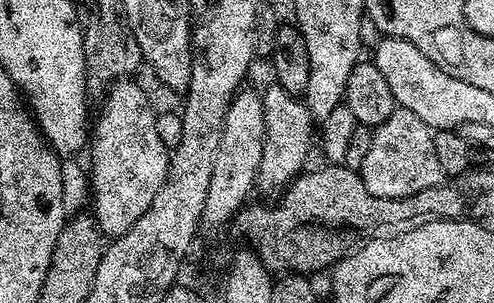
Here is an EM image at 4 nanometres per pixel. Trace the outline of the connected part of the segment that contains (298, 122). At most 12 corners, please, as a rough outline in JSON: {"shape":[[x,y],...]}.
{"shape":[[263,89],[256,184],[281,191],[306,168],[315,122],[300,96]]}

